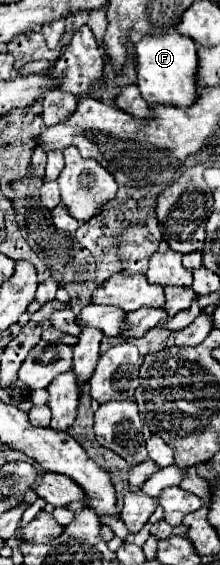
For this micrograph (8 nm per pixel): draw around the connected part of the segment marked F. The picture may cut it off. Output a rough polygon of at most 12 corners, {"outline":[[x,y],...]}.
{"outline":[[181,33],[135,45],[137,85],[151,105],[199,99],[199,57]]}

